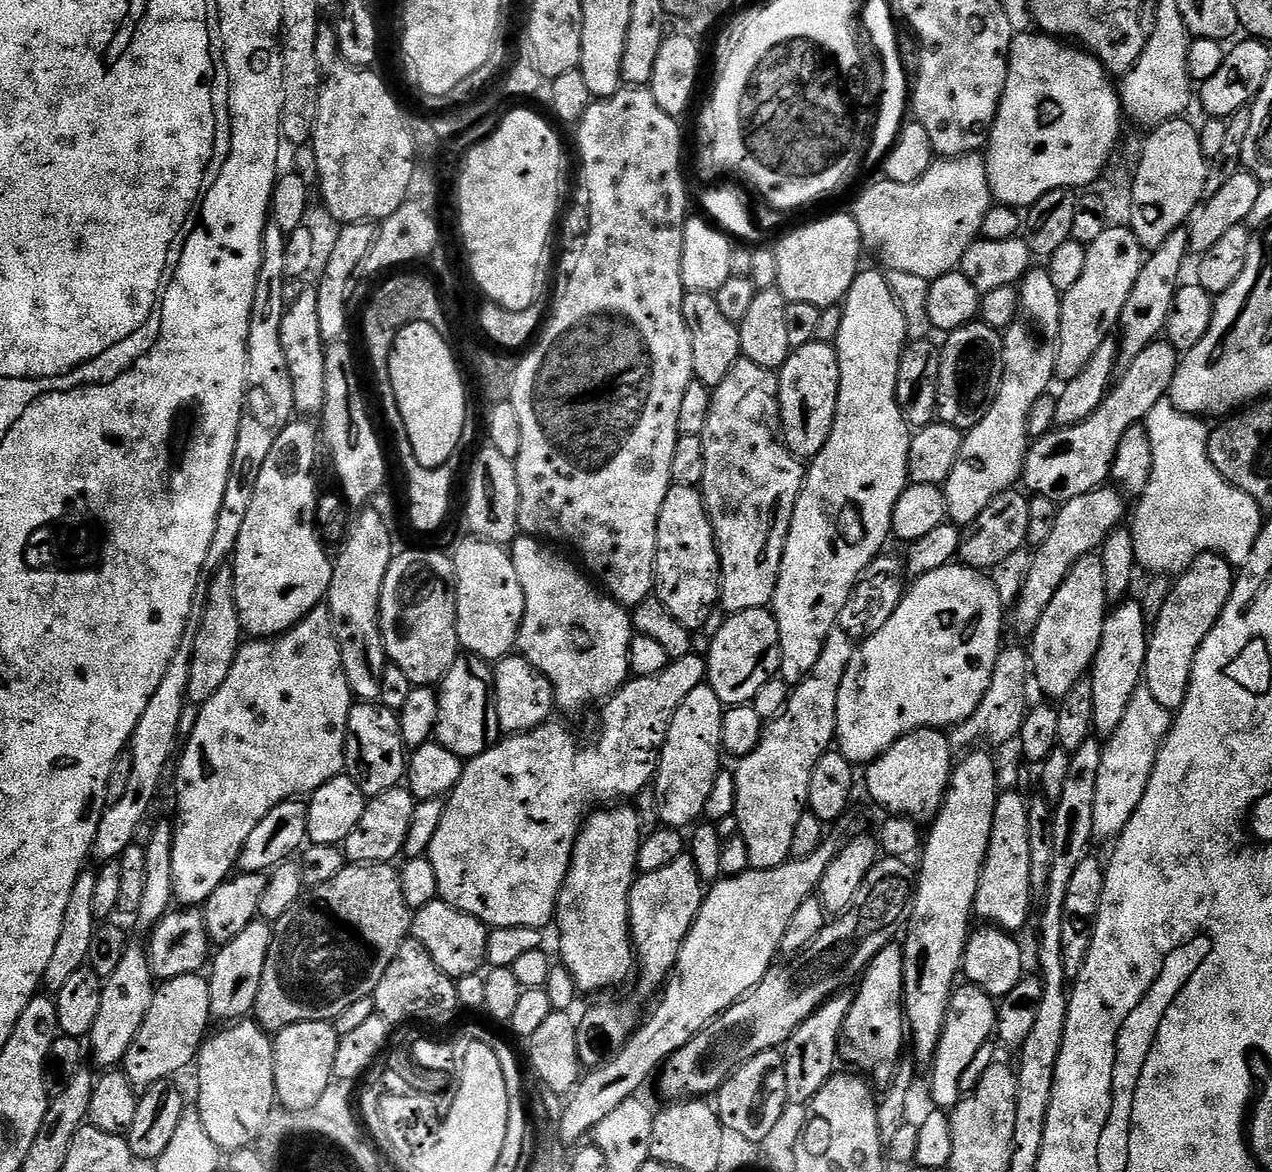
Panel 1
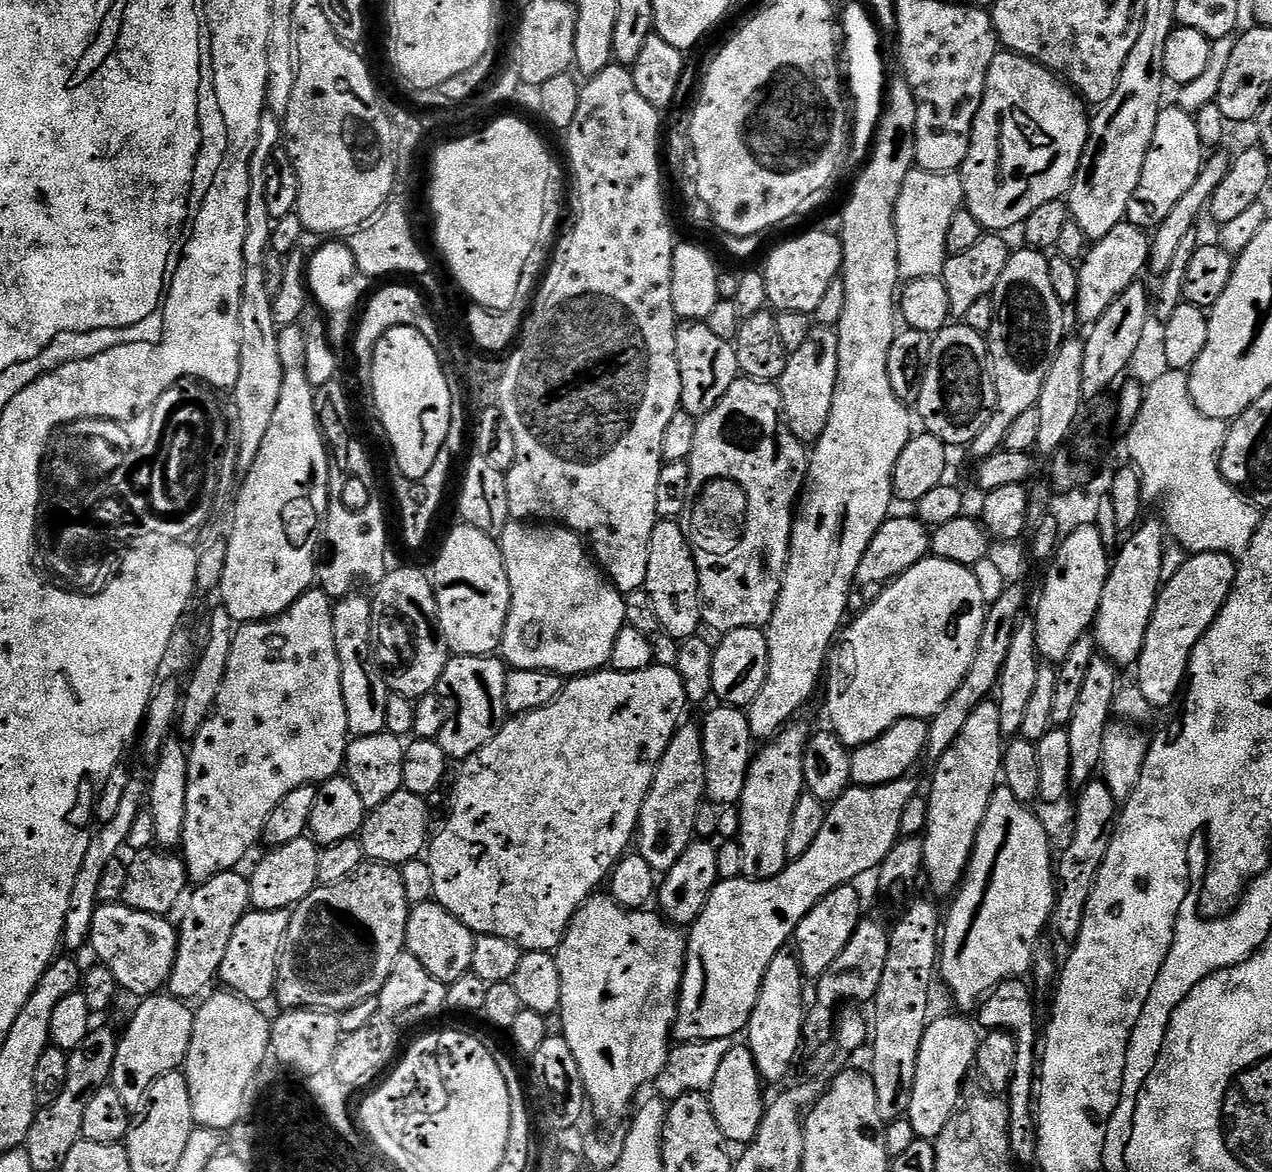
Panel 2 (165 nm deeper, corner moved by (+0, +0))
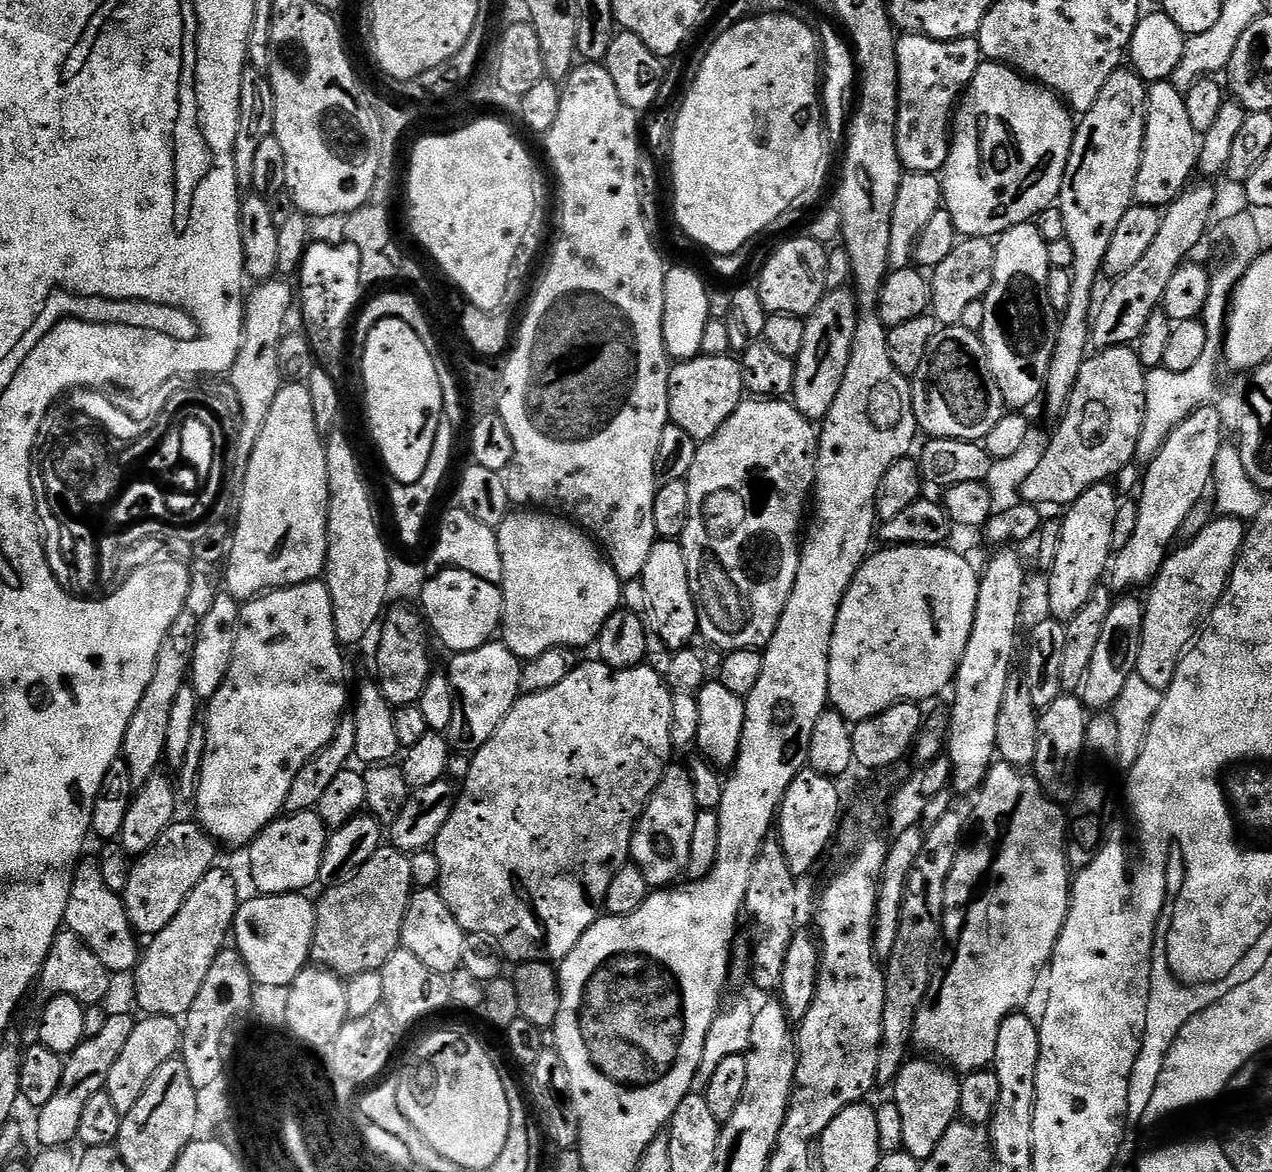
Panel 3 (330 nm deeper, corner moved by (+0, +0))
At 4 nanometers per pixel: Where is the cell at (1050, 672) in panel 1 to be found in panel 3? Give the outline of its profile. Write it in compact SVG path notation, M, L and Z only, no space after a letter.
M1111 483L1090 486L1082 498L1078 498L1067 509L1068 517L1063 517L1060 526L1058 554L1054 558L1048 576L1048 601L1046 607L1051 612L1051 619L1067 622L1078 614L1090 600L1096 588L1101 587L1103 578L1110 568L1114 555L1114 518L1118 514L1121 501Z

